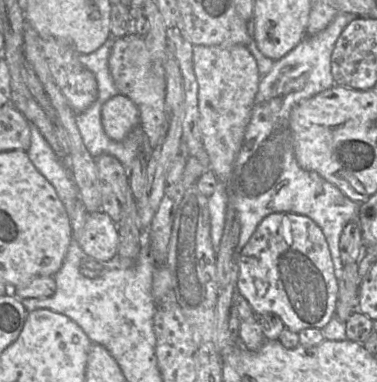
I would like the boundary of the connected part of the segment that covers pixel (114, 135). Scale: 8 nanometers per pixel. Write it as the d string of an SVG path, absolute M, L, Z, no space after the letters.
M119 93L103 104L101 121L106 135L118 142L124 140L136 126L140 126L140 112L130 98Z

